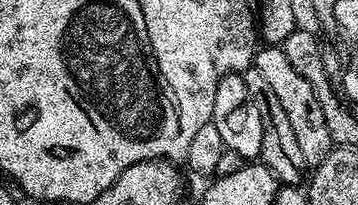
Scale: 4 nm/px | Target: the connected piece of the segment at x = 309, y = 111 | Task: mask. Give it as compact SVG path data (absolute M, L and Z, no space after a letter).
M267 45L256 52L253 67L261 71L262 77L269 82L271 90L277 94L277 99L285 111L285 116L289 118L289 124L293 126L293 135L301 147L301 155L305 155L305 163L308 167L320 165L327 156L330 155L333 142L329 135L329 123L325 119L325 111L321 111L321 103L317 103L317 95L313 95L313 87L309 87L309 82L304 79L297 70L293 68L293 63L289 63L285 51L278 45Z

